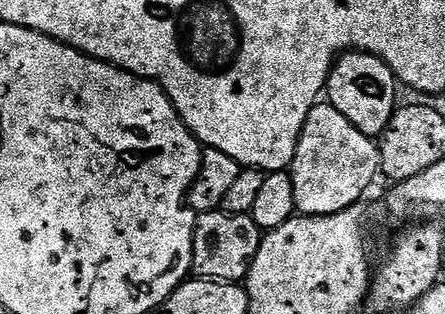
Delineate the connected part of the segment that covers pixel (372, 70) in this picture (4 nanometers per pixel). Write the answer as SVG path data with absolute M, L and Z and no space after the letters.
M349 51L335 60L335 68L327 78L325 99L332 103L337 113L345 113L345 117L349 117L349 121L353 121L361 133L379 137L397 110L395 87L397 88L397 80L385 61L364 51Z

